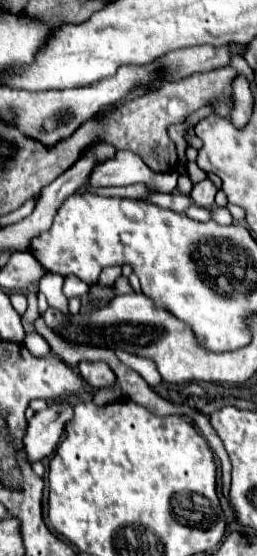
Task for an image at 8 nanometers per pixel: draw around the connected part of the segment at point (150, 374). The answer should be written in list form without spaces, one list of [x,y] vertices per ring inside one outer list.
[[[118,350],[116,356],[118,356],[120,362],[124,362],[126,366],[130,366],[134,372],[138,372],[148,384],[154,386],[154,384],[160,384],[162,382],[160,374],[156,370],[156,364],[152,360],[142,358],[142,356],[136,356],[136,354],[130,354],[130,352],[122,352],[122,350]]]

